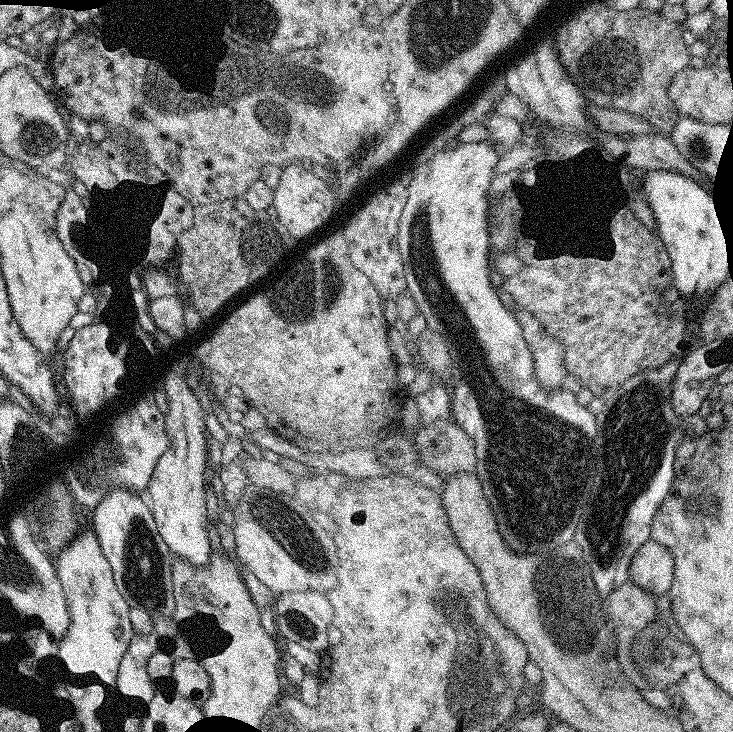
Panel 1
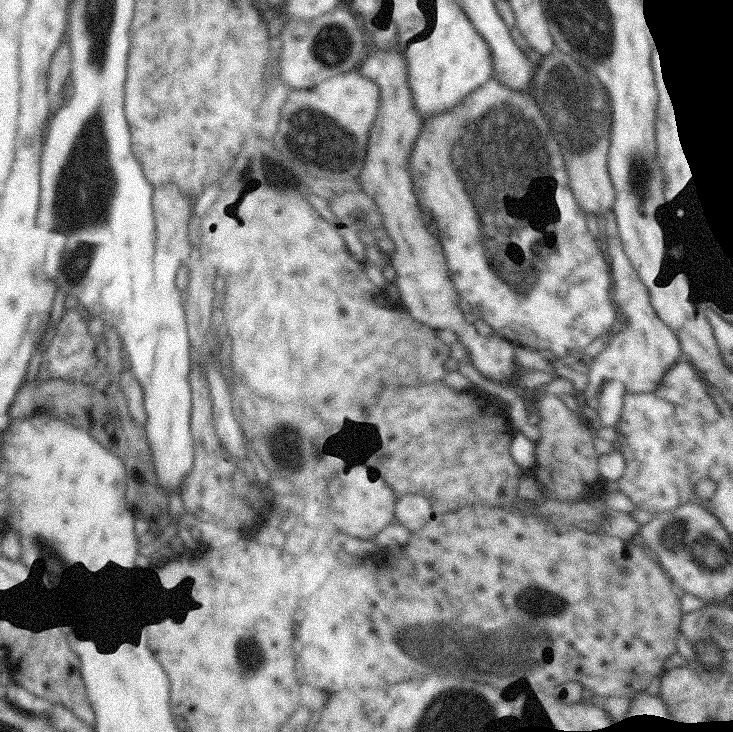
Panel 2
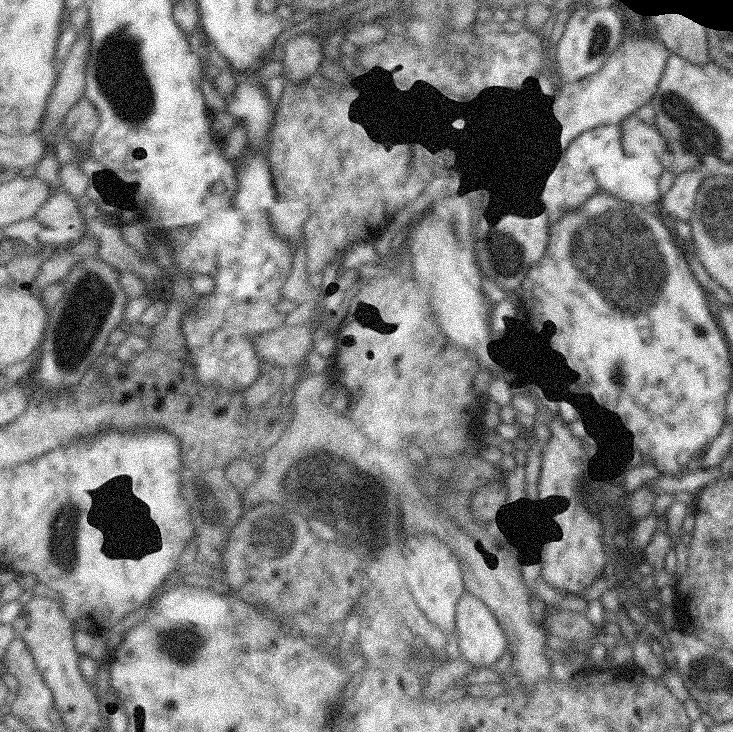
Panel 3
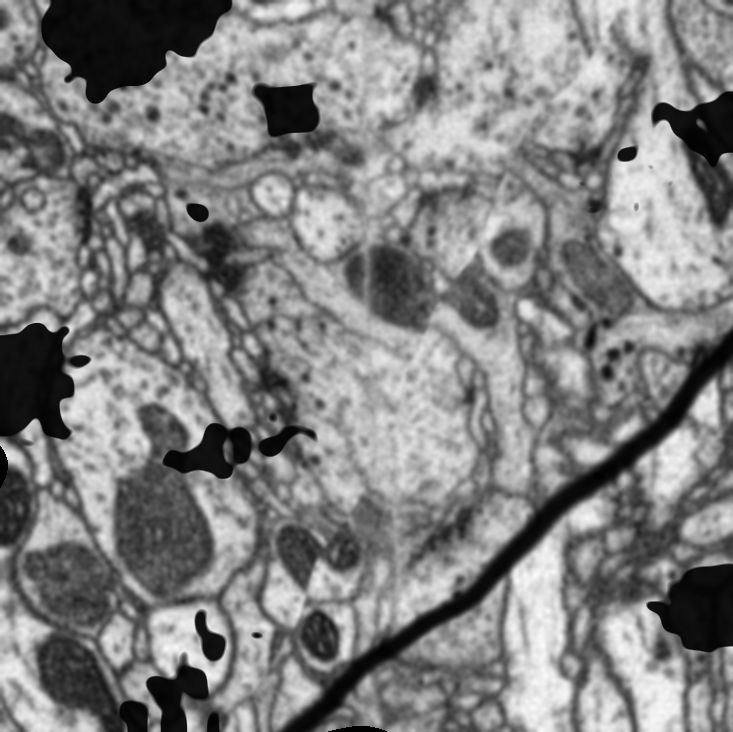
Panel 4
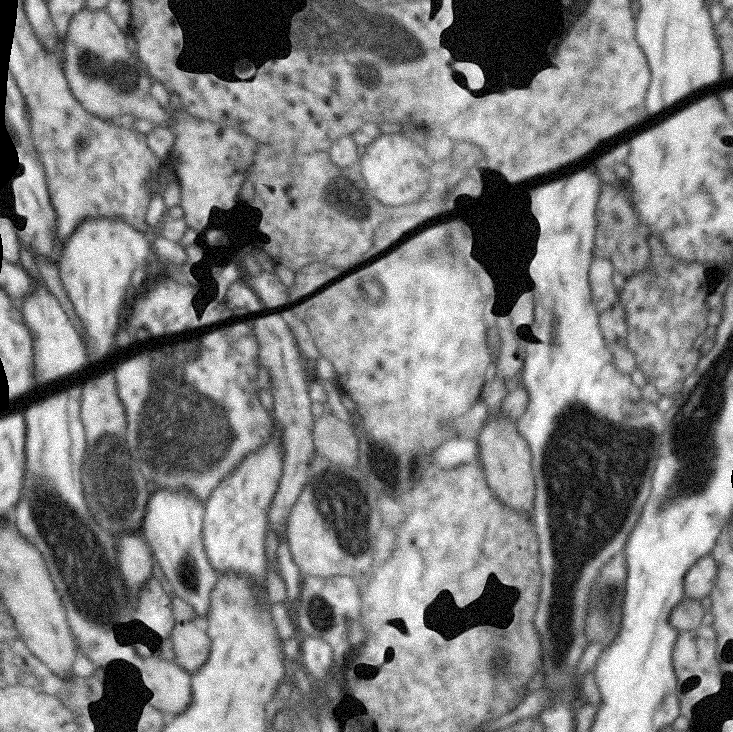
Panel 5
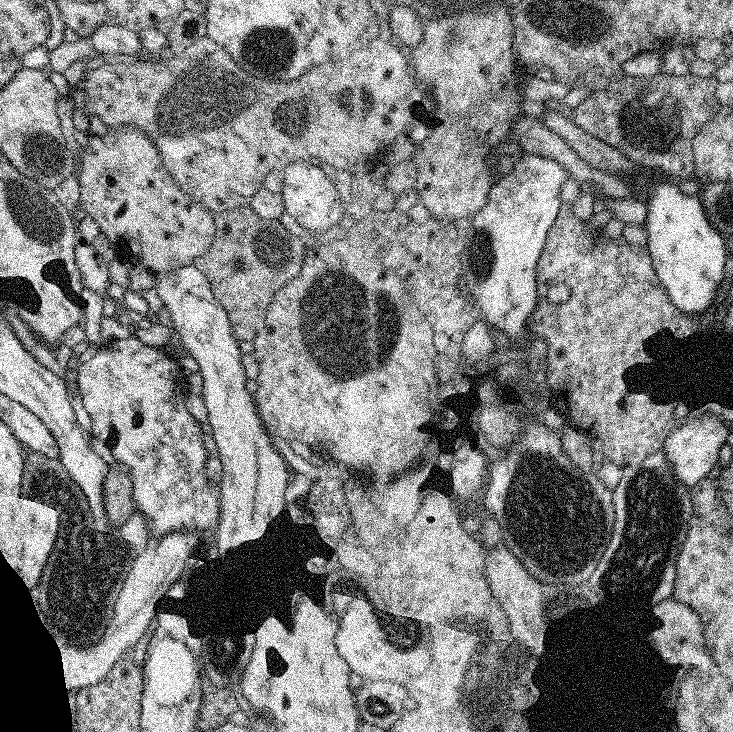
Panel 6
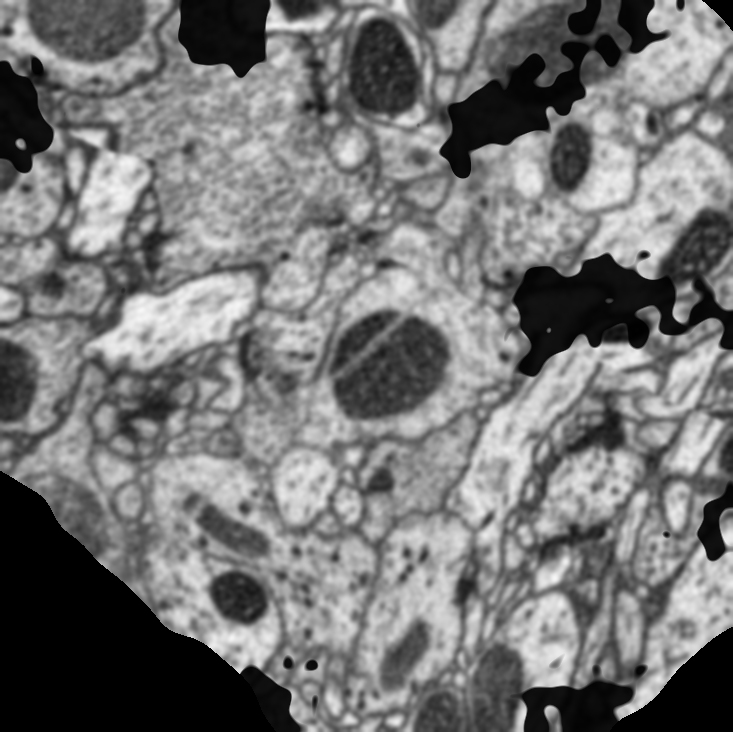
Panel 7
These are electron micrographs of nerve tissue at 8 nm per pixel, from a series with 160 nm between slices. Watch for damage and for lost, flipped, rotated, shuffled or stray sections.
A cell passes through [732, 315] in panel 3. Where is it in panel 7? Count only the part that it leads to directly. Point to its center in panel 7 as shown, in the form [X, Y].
[516, 687]

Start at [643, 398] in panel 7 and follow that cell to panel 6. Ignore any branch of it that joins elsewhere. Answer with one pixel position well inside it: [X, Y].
[69, 669]

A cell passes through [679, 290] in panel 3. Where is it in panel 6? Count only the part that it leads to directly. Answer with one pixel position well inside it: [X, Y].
[134, 395]

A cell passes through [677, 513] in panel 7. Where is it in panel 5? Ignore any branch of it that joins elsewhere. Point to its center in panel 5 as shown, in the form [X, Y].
[13, 280]

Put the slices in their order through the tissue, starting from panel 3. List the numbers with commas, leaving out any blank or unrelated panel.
3, 4, 2, 5, 1, 6, 7

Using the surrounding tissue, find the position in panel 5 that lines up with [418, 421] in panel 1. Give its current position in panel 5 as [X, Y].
[485, 399]

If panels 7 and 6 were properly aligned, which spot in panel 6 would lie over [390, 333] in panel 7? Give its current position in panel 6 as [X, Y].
[369, 342]

